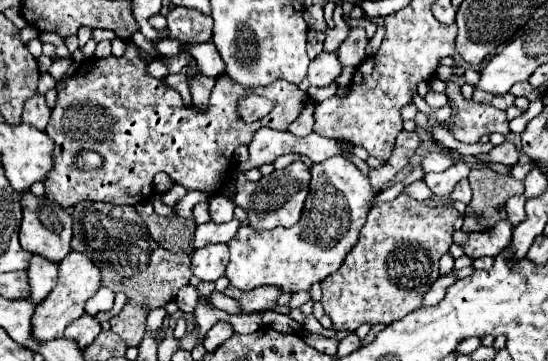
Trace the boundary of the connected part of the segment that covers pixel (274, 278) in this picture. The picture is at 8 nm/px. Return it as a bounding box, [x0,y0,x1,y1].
[226,156,376,292]

